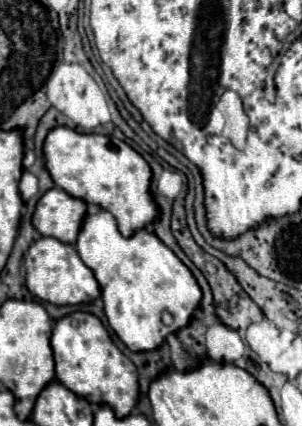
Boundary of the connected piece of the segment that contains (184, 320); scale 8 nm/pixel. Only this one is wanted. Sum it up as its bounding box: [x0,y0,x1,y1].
[76,210,202,352]

